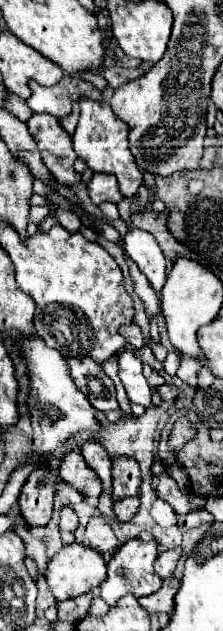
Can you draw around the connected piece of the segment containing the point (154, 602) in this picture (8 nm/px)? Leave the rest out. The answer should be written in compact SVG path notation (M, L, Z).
M165 579L161 591L155 591L153 595L147 595L145 599L139 599L141 607L149 613L167 613L171 615L175 609L175 593L179 591L179 581L177 579Z

